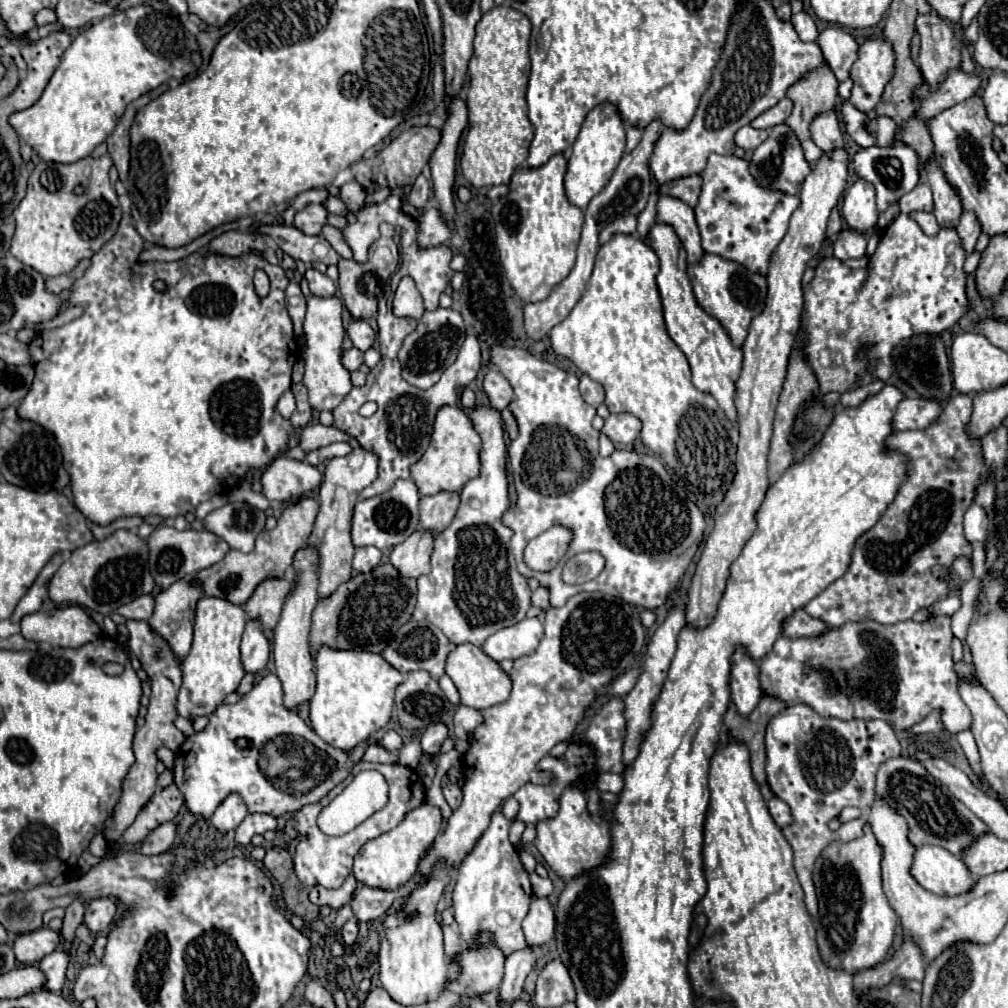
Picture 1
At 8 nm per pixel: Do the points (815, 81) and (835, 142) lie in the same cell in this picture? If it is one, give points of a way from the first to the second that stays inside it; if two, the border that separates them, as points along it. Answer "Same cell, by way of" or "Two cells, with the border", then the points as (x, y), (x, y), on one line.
Two cells, with the border (823, 153), (823, 150), (812, 140), (810, 126), (812, 125), (812, 122), (814, 121), (814, 118), (816, 118), (816, 116), (828, 112), (838, 111)

